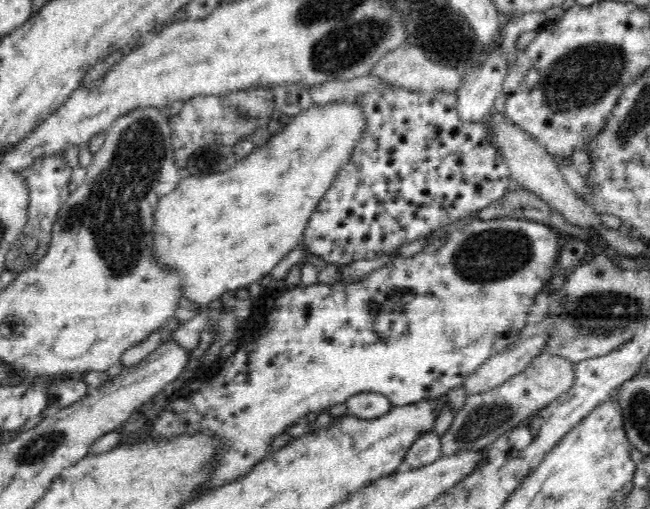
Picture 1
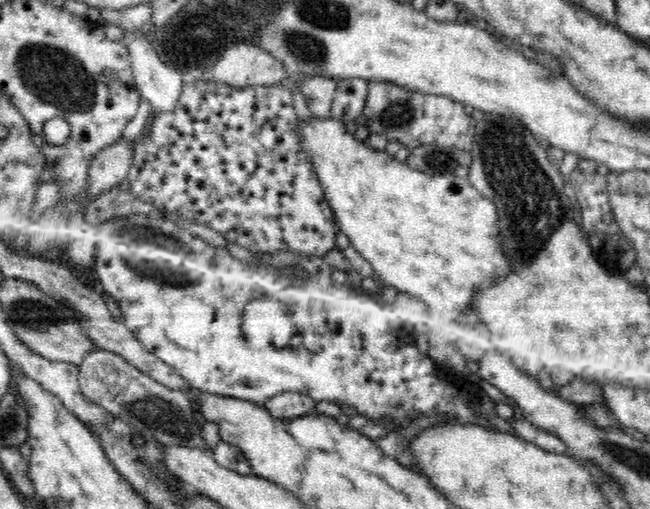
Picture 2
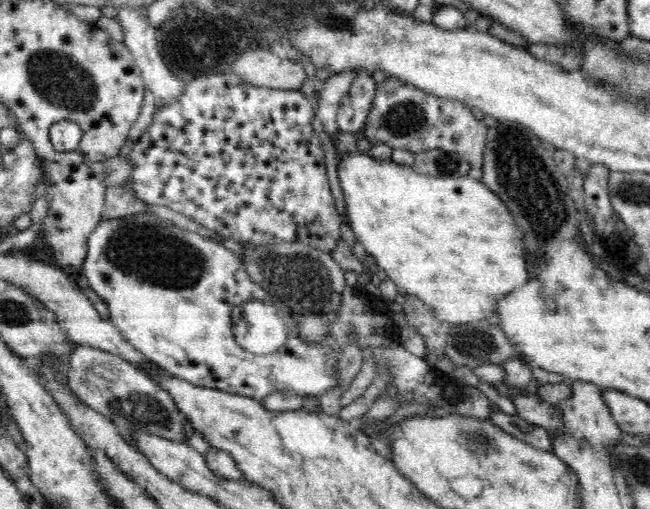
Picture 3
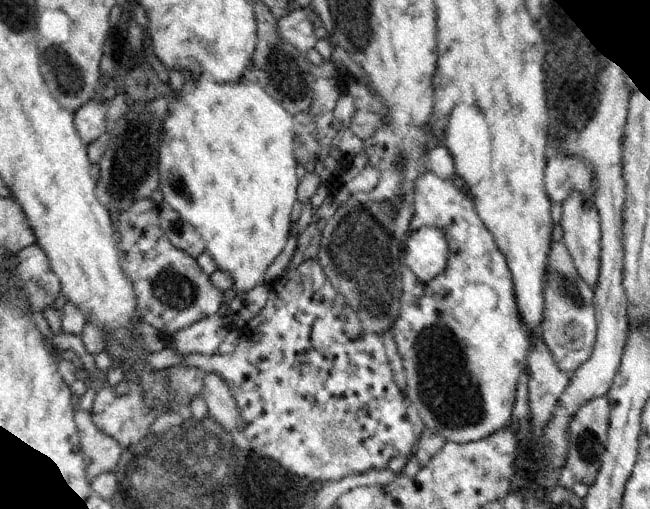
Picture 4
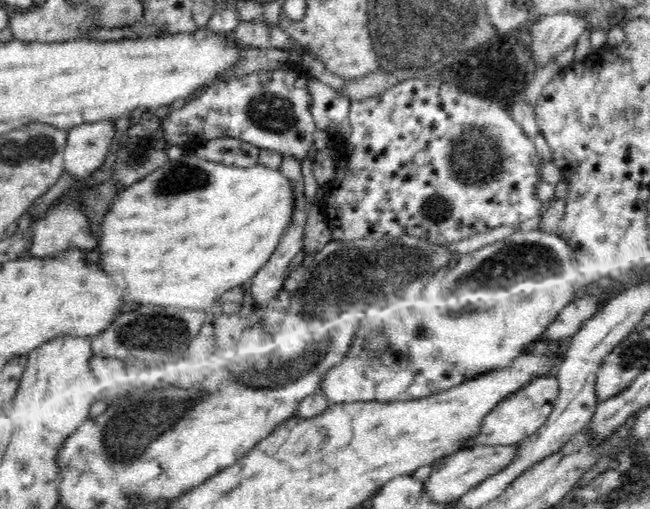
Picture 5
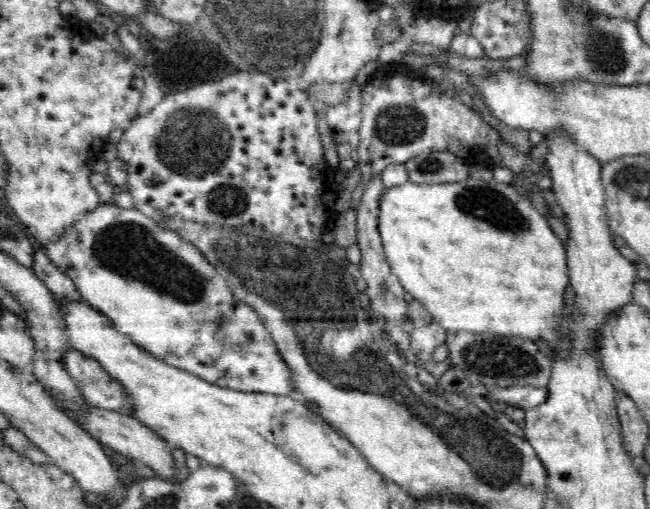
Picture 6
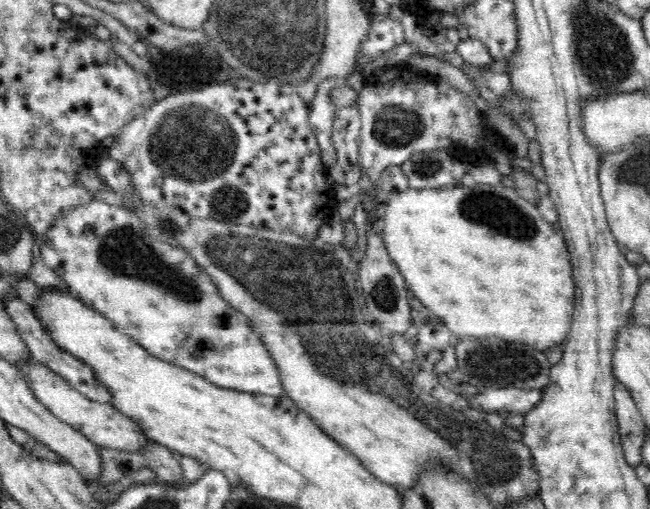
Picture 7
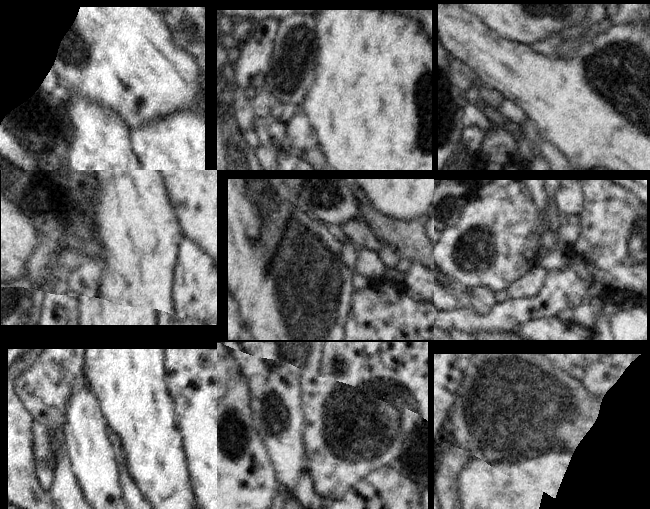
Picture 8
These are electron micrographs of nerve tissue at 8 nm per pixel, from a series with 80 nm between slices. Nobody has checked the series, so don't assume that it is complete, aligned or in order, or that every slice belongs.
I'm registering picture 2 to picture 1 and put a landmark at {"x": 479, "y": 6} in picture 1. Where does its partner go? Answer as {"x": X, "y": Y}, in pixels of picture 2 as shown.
{"x": 162, "y": 4}

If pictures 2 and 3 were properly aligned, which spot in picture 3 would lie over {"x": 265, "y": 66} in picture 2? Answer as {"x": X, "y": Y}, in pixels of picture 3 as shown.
{"x": 273, "y": 68}

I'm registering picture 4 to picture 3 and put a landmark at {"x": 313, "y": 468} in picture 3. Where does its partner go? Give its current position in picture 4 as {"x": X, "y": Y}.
{"x": 488, "y": 116}

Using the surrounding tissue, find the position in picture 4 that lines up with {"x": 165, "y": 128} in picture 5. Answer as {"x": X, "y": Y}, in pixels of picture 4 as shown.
{"x": 126, "y": 195}

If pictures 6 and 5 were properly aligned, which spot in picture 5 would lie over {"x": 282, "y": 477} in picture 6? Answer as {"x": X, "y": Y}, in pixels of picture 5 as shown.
{"x": 332, "y": 482}

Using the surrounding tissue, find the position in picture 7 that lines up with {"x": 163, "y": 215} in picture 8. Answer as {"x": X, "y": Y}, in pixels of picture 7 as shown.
{"x": 288, "y": 423}

